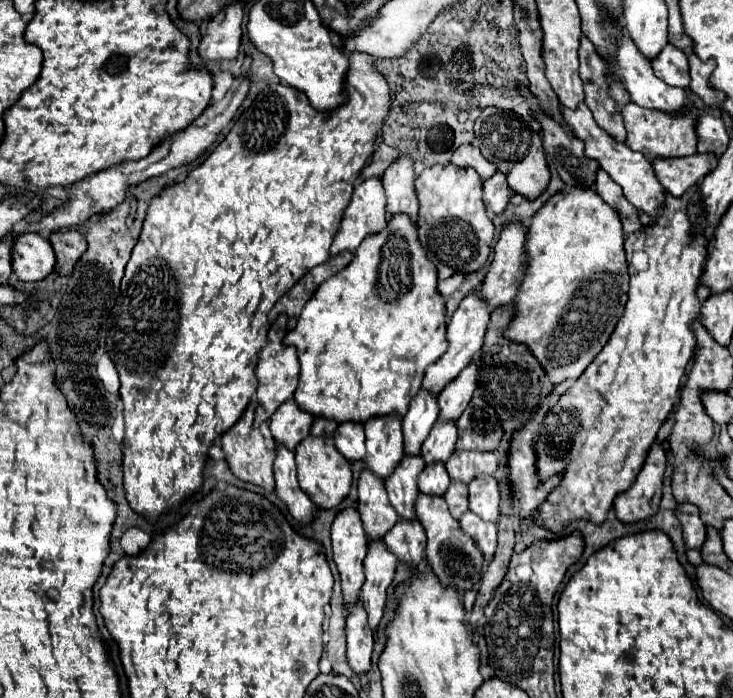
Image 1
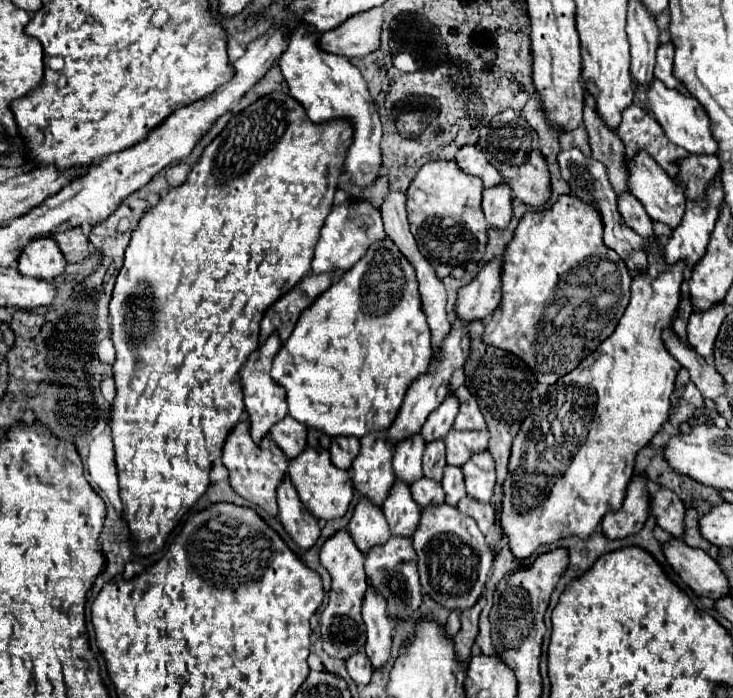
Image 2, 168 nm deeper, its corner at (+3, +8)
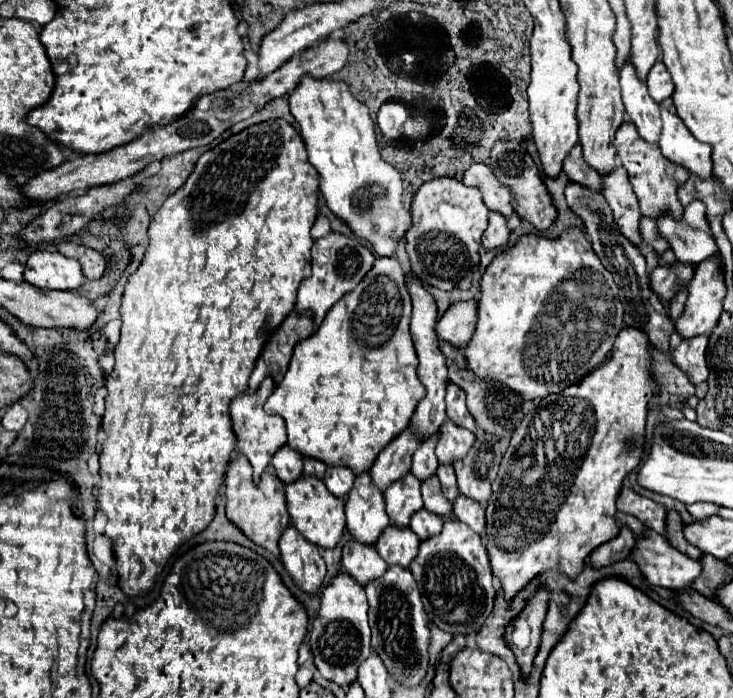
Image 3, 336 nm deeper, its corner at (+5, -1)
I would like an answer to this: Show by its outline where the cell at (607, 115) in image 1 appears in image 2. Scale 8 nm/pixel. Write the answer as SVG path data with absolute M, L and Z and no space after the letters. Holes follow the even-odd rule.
M585 92L583 124L589 132L589 144L591 144L591 150L593 150L593 158L607 166L611 186L615 188L617 194L627 190L627 184L625 184L627 176L625 176L625 168L623 168L625 148L623 148L621 138L617 136L617 132L613 128L609 128L605 124L605 120L601 120L597 116L593 96L589 96L589 92Z

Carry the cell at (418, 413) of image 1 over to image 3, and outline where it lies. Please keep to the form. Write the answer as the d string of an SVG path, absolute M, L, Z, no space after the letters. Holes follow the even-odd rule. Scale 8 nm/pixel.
M407 473L403 479L395 481L387 491L385 491L385 509L389 515L391 525L407 525L409 527L409 519L411 513L417 513L423 507L423 499L421 499L421 491L419 491L421 483L415 479L413 473Z

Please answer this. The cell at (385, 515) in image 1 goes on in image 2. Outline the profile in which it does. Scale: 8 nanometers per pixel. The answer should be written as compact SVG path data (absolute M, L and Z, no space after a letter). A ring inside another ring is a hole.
M365 496L357 502L347 530L363 554L367 554L375 544L383 544L391 536L381 506L373 504Z

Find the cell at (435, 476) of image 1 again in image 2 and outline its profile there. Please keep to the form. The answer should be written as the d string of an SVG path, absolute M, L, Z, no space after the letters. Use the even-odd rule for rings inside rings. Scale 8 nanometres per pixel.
M427 476L415 480L411 484L411 494L413 500L419 506L427 506L427 504L441 504L445 500L445 492L441 488L441 482L437 480L427 480Z

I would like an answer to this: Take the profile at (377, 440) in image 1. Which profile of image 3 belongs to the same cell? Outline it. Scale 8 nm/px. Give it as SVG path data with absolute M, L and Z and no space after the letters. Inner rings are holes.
M361 473L345 501L347 529L353 539L375 545L379 533L389 525L383 493L373 485L369 473Z

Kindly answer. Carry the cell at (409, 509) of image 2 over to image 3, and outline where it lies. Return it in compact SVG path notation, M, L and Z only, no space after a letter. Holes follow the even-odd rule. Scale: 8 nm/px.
M389 525L381 533L375 549L389 567L391 565L409 567L409 563L417 557L419 543L421 543L419 537L415 537L411 529L399 529L399 527Z

